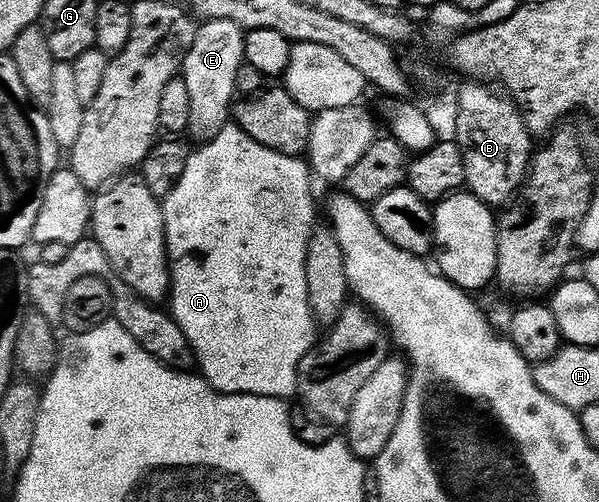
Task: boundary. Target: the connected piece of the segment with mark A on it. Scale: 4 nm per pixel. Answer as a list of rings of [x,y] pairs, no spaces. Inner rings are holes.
[[[229,121],[214,138],[197,147],[199,147],[197,151],[195,148],[188,155],[186,166],[174,189],[161,200],[164,236],[168,250],[166,303],[169,303],[167,306],[170,308],[171,317],[178,325],[178,329],[182,329],[190,345],[195,366],[197,368],[200,366],[199,374],[214,390],[221,391],[224,395],[261,395],[285,401],[291,400],[296,395],[298,365],[305,353],[314,346],[314,340],[318,335],[318,324],[312,317],[310,301],[306,297],[306,245],[312,236],[312,228],[317,222],[312,195],[313,176],[303,158],[266,149],[266,145],[254,141],[232,121]]]

